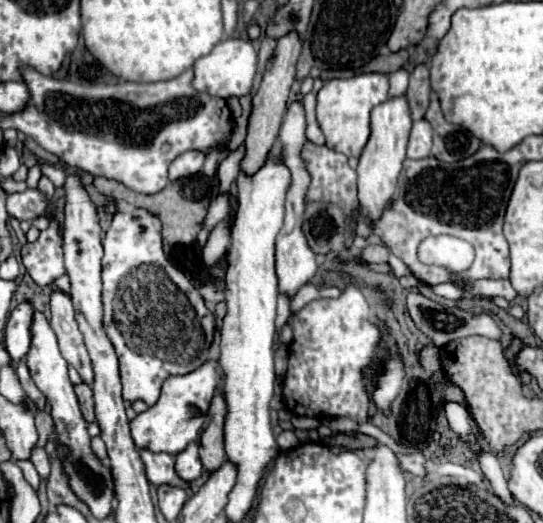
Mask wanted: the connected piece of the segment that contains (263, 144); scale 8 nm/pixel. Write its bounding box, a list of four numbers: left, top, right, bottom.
[240,33,302,173]

